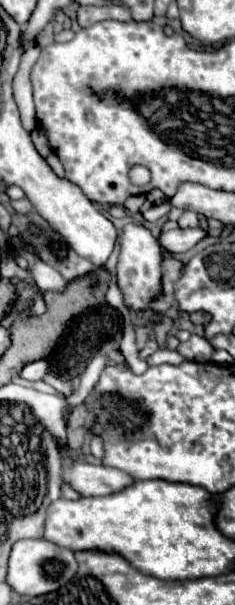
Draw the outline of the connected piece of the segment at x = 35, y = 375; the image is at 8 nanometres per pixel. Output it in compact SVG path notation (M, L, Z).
M38 359L38 361L32 361L32 363L24 365L18 375L22 379L34 383L34 381L44 381L44 377L48 375L48 371L50 371L50 363L46 359Z

